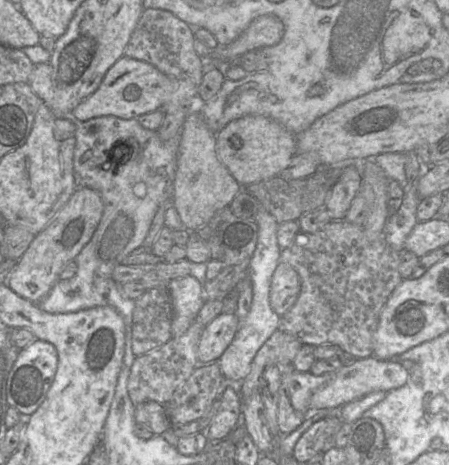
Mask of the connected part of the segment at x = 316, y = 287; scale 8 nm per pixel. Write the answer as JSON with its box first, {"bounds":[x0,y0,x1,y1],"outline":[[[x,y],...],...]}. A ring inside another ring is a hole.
{"bounds":[278,220,403,358],"outline":[[[332,220],[317,232],[297,233],[293,244],[281,250],[280,262],[291,265],[297,271],[301,279],[301,292],[295,304],[280,316],[278,329],[294,336],[302,345],[332,344],[351,358],[372,356],[372,338],[381,310],[403,280],[398,270],[399,252],[385,241],[384,236],[369,240],[362,226],[345,220]]]}

